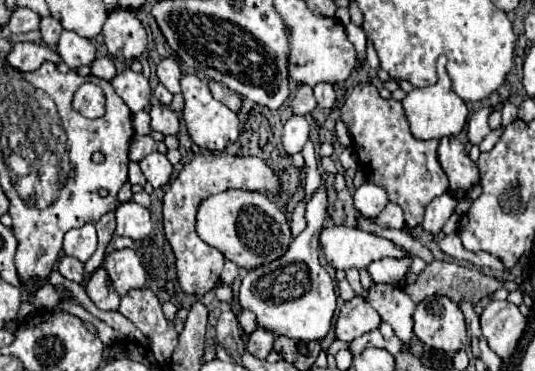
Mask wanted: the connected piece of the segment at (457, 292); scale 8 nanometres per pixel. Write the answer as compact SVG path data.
M436 261L432 265L428 265L420 279L414 283L414 285L408 285L404 287L404 291L412 297L414 303L420 303L424 297L430 297L438 293L439 296L446 296L452 301L460 301L460 299L466 299L470 303L478 303L482 297L486 295L492 295L494 291L502 289L504 283L498 281L496 277L490 277L490 275L484 275L480 269L472 267L464 267L461 265L454 265L454 263L444 263L444 261Z

